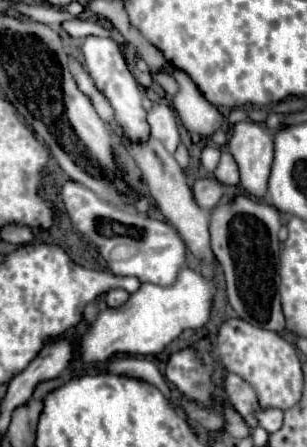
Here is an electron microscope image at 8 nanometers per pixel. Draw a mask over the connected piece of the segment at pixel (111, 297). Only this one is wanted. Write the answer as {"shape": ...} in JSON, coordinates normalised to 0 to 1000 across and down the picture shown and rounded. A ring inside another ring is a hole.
{"shape":[[[362,647],[349,655],[349,682],[355,687],[394,687],[420,669],[420,655],[407,647]]]}

